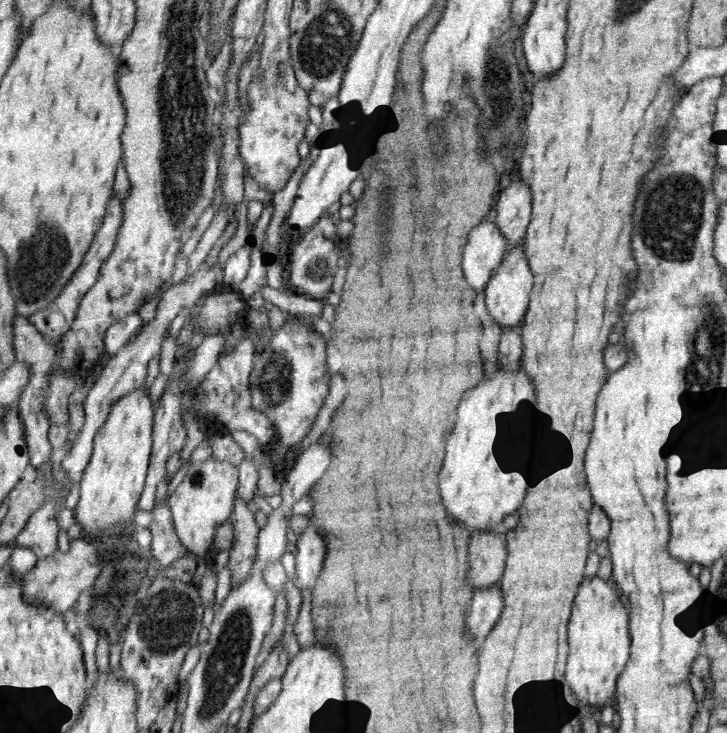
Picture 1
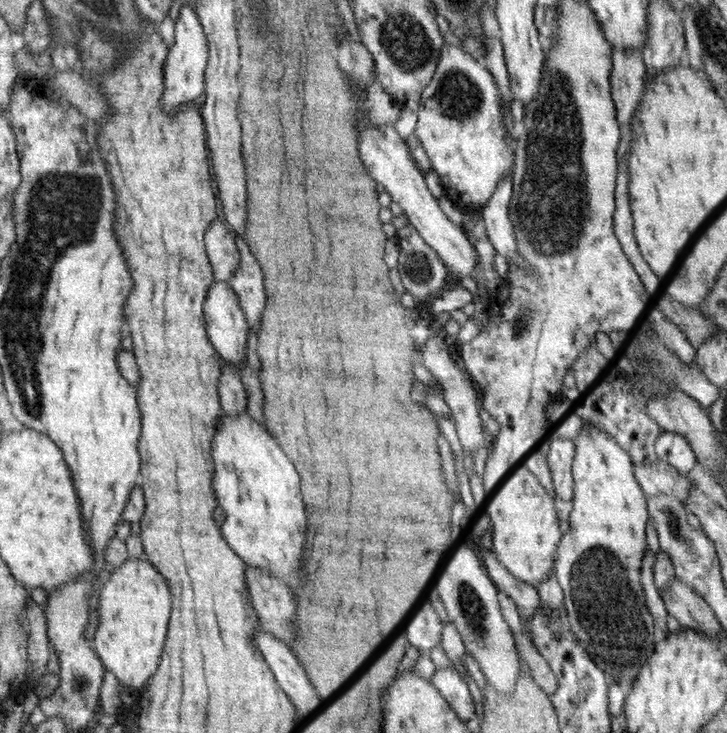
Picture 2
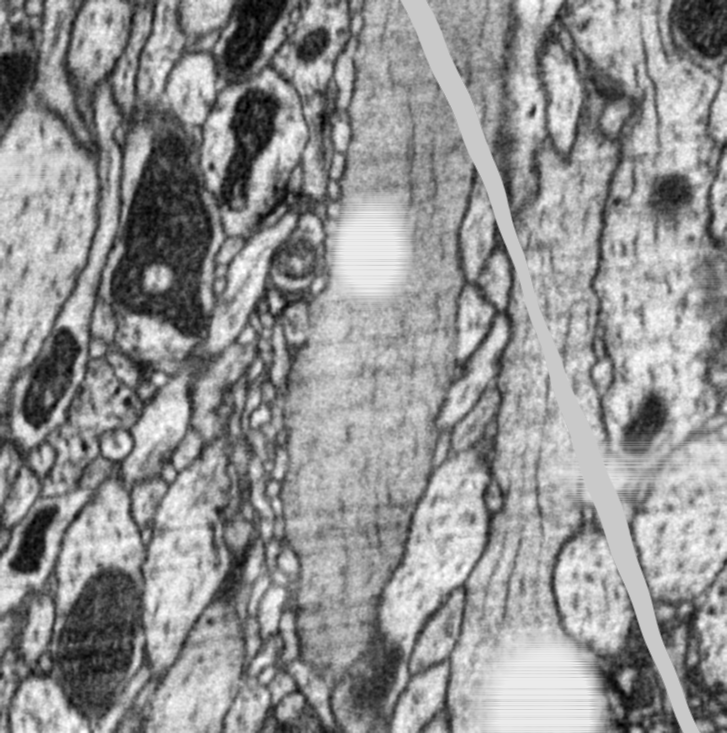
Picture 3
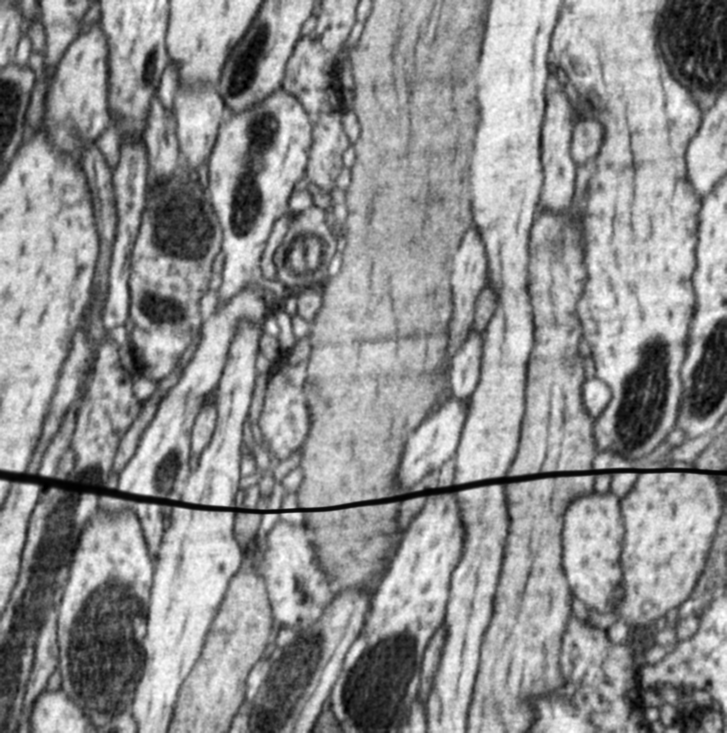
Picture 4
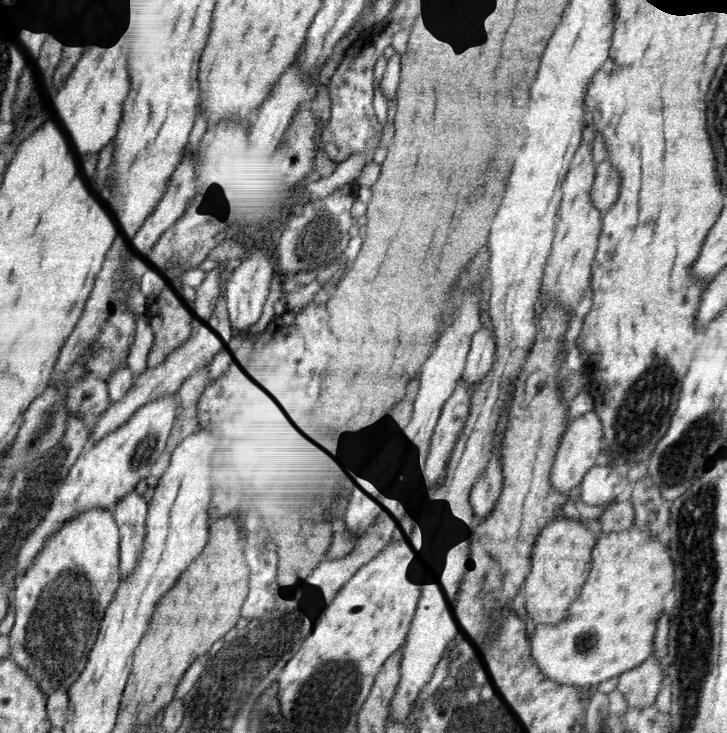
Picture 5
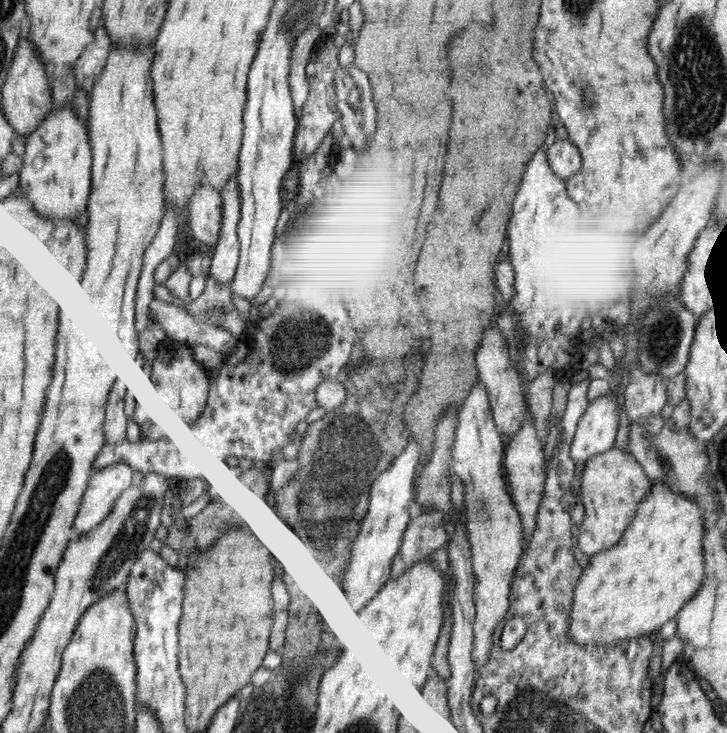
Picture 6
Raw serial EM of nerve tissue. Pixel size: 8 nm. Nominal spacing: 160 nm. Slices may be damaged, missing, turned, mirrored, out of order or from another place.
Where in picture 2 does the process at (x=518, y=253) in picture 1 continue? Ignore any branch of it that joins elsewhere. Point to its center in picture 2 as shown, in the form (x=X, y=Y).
(x=226, y=327)

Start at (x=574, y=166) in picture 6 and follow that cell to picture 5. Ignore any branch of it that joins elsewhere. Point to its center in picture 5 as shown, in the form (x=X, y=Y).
(x=606, y=191)

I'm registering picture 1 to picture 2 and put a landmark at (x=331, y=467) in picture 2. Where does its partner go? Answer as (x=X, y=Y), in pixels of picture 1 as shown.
(x=403, y=460)

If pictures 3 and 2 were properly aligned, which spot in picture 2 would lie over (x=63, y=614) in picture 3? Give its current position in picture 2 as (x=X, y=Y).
(x=647, y=604)

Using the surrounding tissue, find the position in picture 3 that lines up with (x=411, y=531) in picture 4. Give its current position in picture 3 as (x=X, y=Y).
(x=406, y=542)

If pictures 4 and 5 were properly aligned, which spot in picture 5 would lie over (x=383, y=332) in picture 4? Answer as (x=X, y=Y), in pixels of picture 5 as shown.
(x=383, y=335)

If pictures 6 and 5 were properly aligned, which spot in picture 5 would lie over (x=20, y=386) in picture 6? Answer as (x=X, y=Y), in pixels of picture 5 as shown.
(x=38, y=316)

